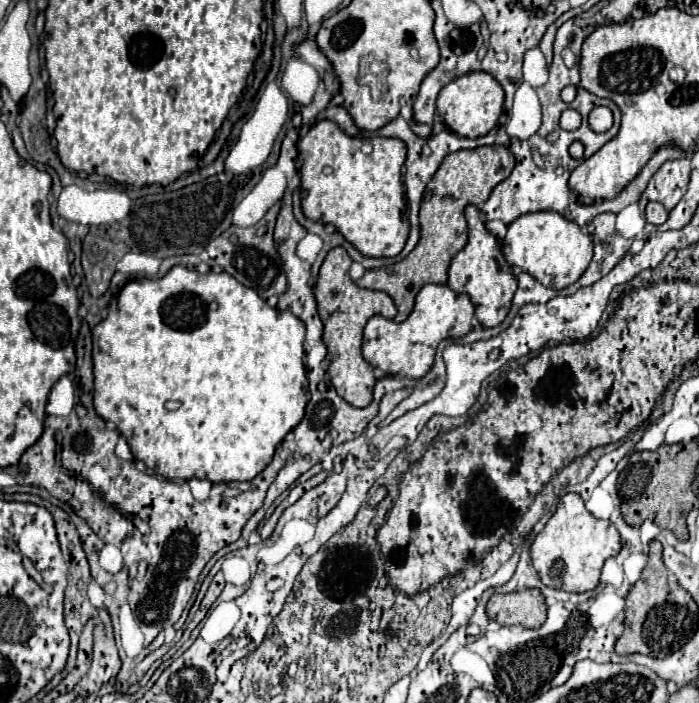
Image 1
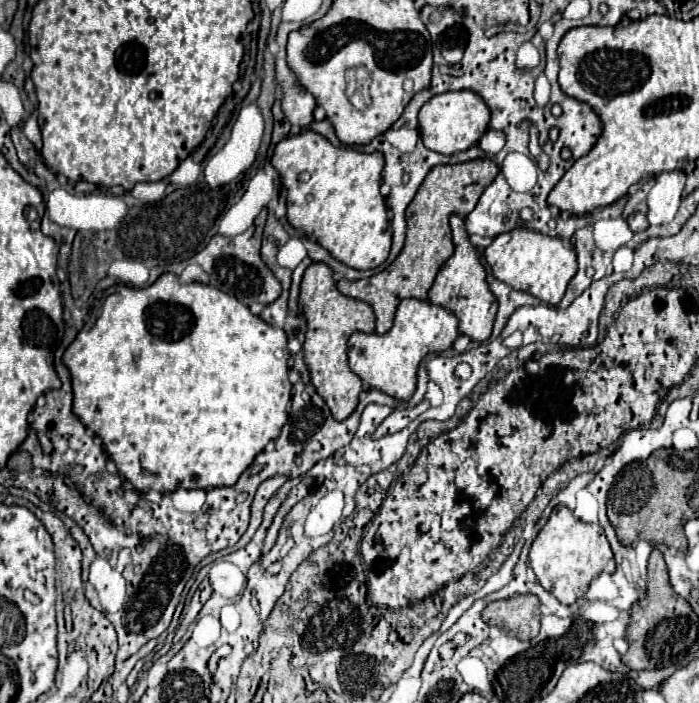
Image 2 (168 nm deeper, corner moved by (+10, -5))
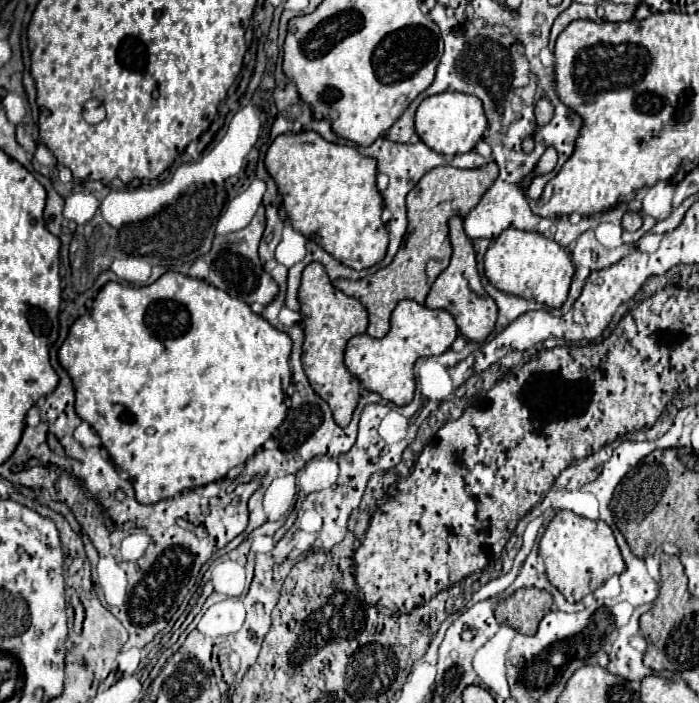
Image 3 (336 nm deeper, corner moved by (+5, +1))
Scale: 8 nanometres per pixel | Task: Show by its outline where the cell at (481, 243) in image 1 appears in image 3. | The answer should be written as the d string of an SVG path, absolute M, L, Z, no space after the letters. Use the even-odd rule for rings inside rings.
M453 216L449 220L449 240L453 246L453 256L451 256L451 264L437 276L437 280L431 286L431 292L425 300L427 308L441 308L447 310L457 326L459 332L473 342L485 342L487 336L493 332L495 328L495 320L497 320L497 304L493 298L487 296L487 292L481 286L481 278L477 272L477 264L475 264L475 250L471 240L467 238L467 234L463 232L463 220L459 216Z

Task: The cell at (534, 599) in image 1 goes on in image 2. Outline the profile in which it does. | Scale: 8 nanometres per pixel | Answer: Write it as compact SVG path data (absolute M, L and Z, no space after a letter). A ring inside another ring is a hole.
M532 594L490 602L482 620L490 627L514 632L520 640L532 640L540 632L540 600Z

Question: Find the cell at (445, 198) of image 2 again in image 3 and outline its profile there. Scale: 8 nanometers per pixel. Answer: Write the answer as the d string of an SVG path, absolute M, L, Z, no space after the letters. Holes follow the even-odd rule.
M489 162L477 170L459 170L453 166L439 166L429 170L417 186L407 194L407 234L399 252L387 268L377 270L373 276L363 280L333 280L331 284L339 288L343 294L357 298L367 314L369 326L367 334L373 338L383 338L389 332L389 316L397 302L409 298L419 304L425 302L435 278L449 266L451 258L451 242L449 242L449 226L447 220L451 216L467 216L481 200L481 196L491 188L499 174L495 162Z

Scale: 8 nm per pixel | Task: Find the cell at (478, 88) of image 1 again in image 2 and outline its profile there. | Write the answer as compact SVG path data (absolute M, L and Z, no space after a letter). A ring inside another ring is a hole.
M442 92L438 96L432 96L418 114L420 122L420 136L424 140L424 146L438 152L438 154L454 154L468 150L470 146L478 144L480 136L488 130L490 122L490 108L486 108L486 102L476 92Z

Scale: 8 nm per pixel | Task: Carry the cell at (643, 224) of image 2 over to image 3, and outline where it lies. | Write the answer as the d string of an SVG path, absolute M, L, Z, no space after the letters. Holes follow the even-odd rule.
M627 212L625 216L623 216L623 220L621 220L621 226L623 226L623 230L627 230L627 232L635 232L635 230L639 230L641 228L641 216L639 214L635 214L635 212Z

